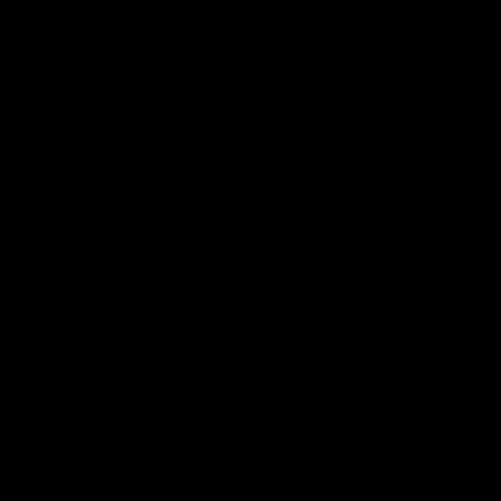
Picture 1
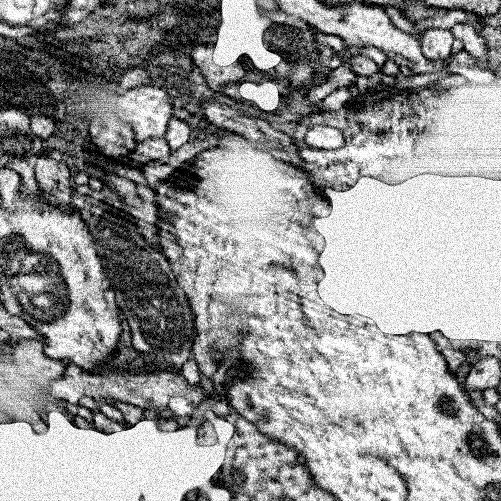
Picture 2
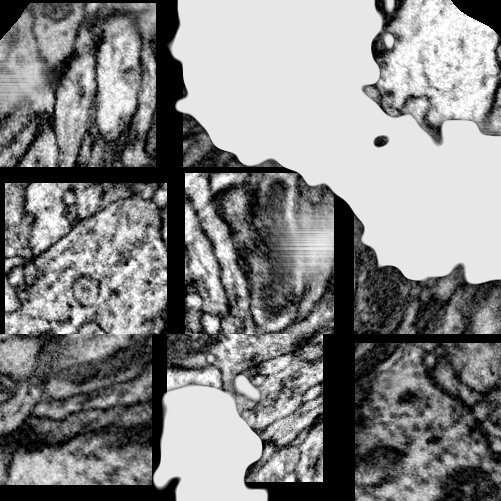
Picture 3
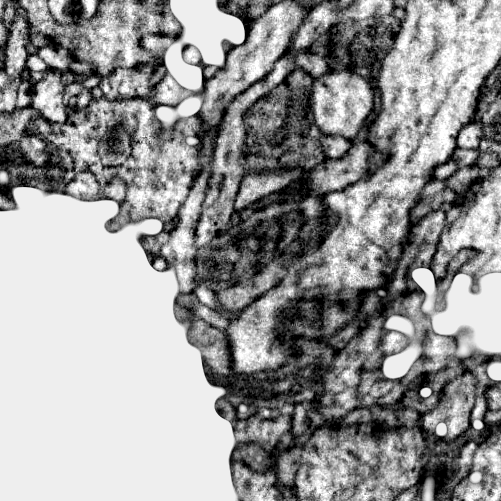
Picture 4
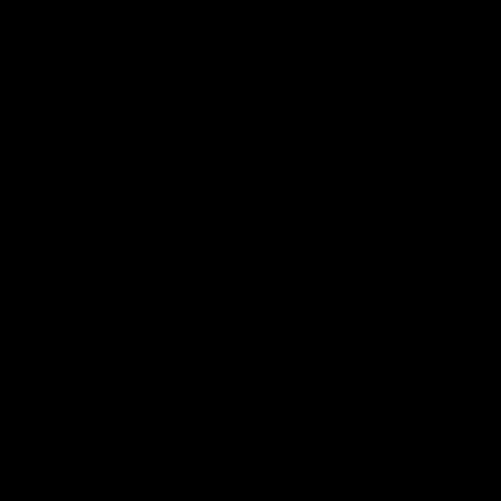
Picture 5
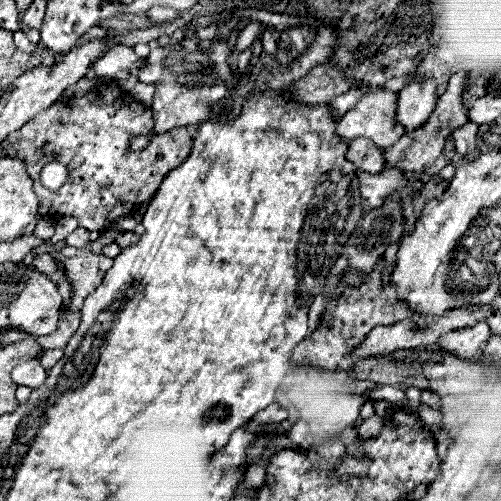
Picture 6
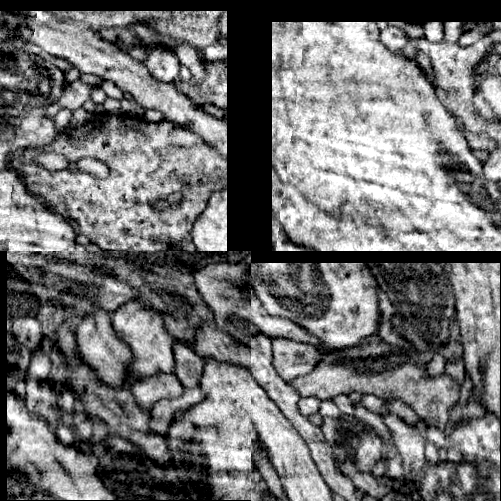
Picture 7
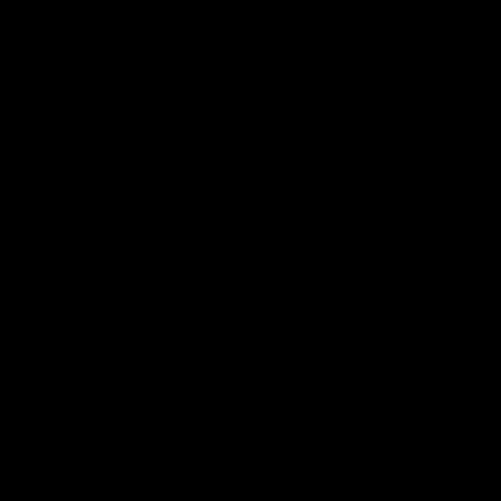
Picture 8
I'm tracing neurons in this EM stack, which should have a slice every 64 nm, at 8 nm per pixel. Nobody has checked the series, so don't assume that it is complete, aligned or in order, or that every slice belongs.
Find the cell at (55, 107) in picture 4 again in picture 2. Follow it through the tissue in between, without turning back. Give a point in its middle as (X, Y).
(436, 44)

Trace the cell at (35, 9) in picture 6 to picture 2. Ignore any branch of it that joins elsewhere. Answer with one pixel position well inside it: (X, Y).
(473, 45)

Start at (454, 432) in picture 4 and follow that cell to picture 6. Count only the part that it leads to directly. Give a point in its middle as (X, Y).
(469, 344)

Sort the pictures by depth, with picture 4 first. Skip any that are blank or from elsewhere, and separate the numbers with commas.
4, 3, 2, 7, 6

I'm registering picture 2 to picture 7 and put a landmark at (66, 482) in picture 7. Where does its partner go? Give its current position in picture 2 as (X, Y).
(65, 239)

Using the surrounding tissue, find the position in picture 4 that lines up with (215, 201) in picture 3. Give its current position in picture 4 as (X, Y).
(240, 184)

